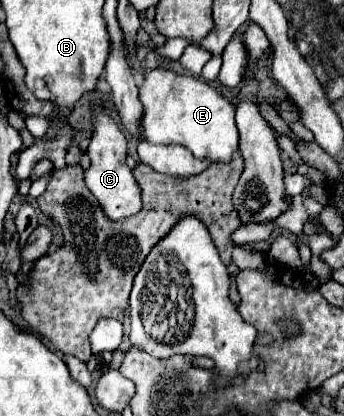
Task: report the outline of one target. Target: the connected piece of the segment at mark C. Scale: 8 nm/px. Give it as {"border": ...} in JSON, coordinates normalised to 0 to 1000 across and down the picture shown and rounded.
{"border":[[[276,257],[270,281],[276,281],[276,320],[270,320],[265,349],[253,358],[253,373],[265,377],[265,397],[247,411],[247,440],[253,440],[259,459],[276,469],[276,478],[288,483],[299,512],[323,531],[352,531],[352,526],[369,526],[369,522],[392,517],[398,507],[410,507],[410,454],[404,454],[381,406],[363,392],[363,377],[369,377],[363,320],[328,291],[328,281],[317,276],[311,262]]]}

